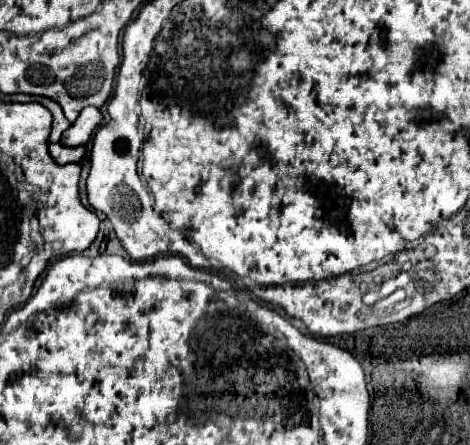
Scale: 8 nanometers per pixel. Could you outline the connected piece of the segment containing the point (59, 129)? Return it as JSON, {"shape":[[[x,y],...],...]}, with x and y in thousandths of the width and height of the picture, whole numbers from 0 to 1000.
{"shape":[[[96,220],[96,243],[104,243],[104,247],[109,247],[109,256],[113,256],[104,319],[126,319],[130,301],[134,301],[134,297],[138,297],[138,292],[151,283],[151,274],[138,265],[138,256],[134,256],[134,247],[130,247],[130,238],[126,238],[121,229],[113,229],[113,225]]]}

